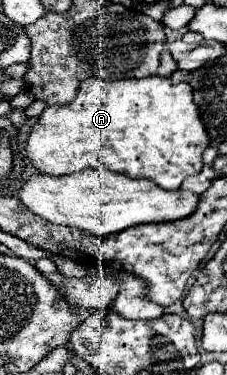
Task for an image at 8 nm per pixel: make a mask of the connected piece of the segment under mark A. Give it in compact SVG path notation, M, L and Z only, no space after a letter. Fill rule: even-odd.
M151 75L145 79L85 79L79 85L75 99L67 105L49 105L31 127L27 137L25 157L45 175L69 175L87 167L105 167L127 177L141 177L157 183L163 189L175 191L185 177L201 171L201 155L209 147L207 131L199 121L197 105L193 103L193 89L187 83L171 85L169 79Z

